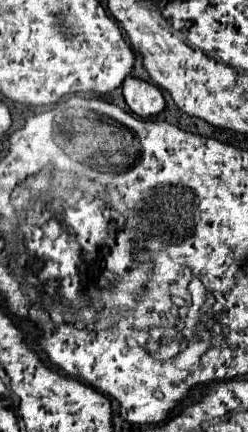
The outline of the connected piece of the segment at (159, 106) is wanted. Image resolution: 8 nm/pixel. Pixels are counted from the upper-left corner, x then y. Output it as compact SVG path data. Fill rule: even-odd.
M130 76L124 80L122 90L128 108L140 118L150 118L164 110L164 96L154 84Z

